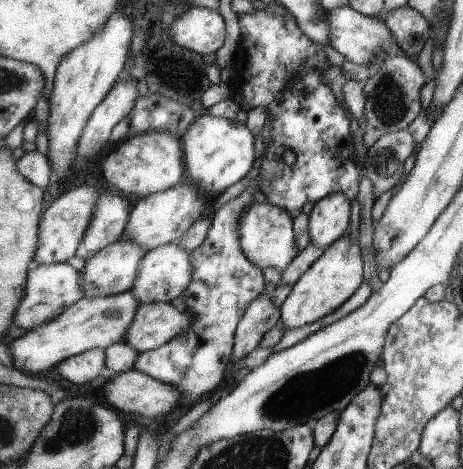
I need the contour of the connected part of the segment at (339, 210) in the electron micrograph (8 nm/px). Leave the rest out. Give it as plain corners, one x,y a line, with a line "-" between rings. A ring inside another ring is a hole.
333,192
310,207
310,240
327,247
343,240
351,220
351,198
345,192

